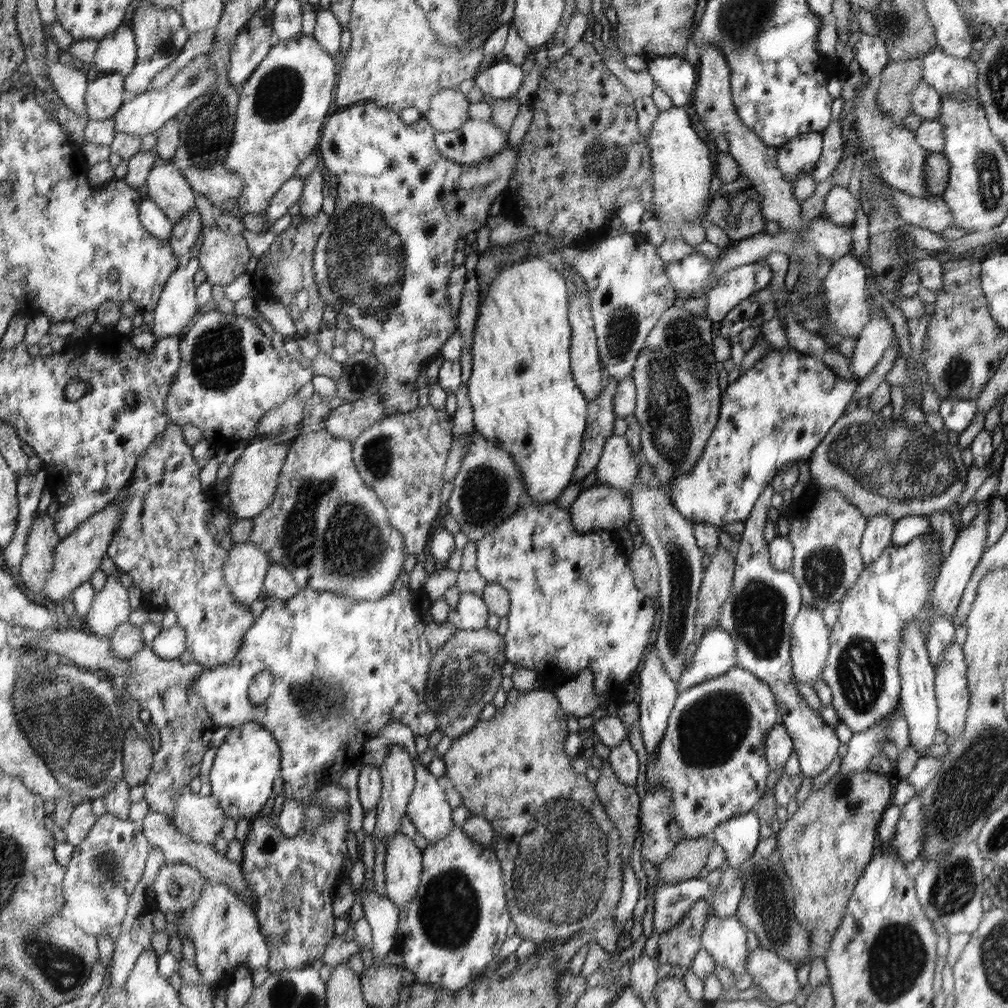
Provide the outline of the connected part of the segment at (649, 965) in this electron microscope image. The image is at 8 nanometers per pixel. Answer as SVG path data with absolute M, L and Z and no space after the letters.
M644 953L630 967L629 986L640 995L644 1006L648 1003L650 995L654 994L658 984L658 967L657 960Z

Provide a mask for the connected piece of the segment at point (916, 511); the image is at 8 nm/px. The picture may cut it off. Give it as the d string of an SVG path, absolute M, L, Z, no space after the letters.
M866 407L856 408L839 418L831 433L823 439L822 444L816 448L815 453L811 454L811 458L807 462L810 465L810 475L812 476L810 490L817 488L820 484L822 487L838 489L848 501L852 501L862 511L866 518L878 515L891 515L897 521L907 516L926 516L927 514L932 514L932 512L938 512L938 510L947 511L949 506L956 504L958 497L964 492L967 484L967 473L970 468L964 464L960 453L961 450L956 446L953 437L946 431L936 432L929 425L909 424L903 418L896 420L892 418L884 419L878 413L872 412Z

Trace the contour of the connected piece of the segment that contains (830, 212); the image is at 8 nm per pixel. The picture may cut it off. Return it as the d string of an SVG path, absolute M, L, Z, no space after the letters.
M836 186L828 191L825 206L821 211L822 218L828 218L830 222L843 226L854 222L859 209L862 209L860 201L857 201L848 188Z

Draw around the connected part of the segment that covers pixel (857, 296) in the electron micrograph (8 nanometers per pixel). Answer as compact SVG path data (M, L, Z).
M851 253L834 261L822 282L822 289L824 289L824 307L826 307L824 311L828 313L836 333L842 335L842 338L846 336L858 338L860 331L870 322L870 312L866 302L866 268L862 261Z

